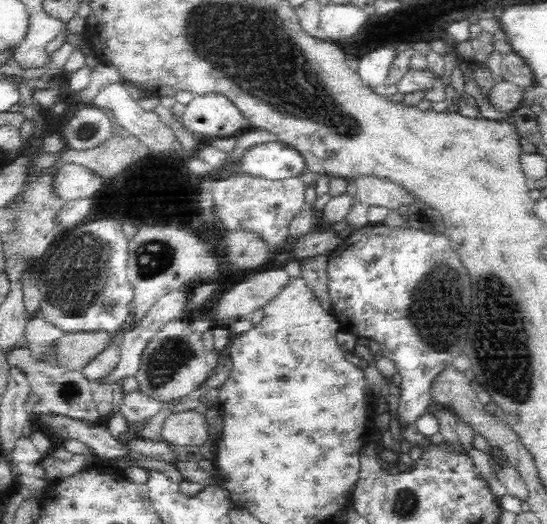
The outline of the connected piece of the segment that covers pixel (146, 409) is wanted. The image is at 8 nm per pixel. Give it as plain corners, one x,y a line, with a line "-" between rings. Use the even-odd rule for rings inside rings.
138,388
136,391
127,392
122,396
118,410
130,425
155,416
160,411
161,404
159,399
141,393

